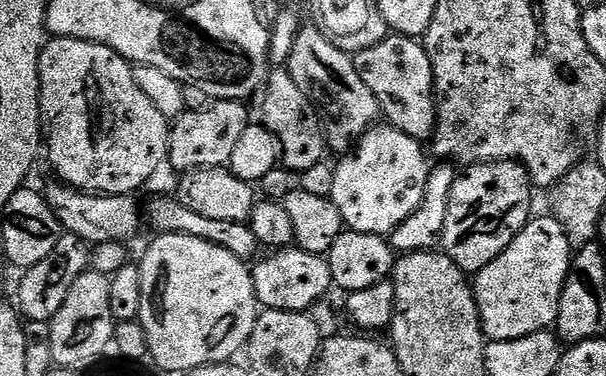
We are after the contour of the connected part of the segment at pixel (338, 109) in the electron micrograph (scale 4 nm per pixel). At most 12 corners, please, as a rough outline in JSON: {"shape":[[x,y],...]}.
{"shape":[[300,28],[285,69],[350,152],[380,118],[354,58]]}

